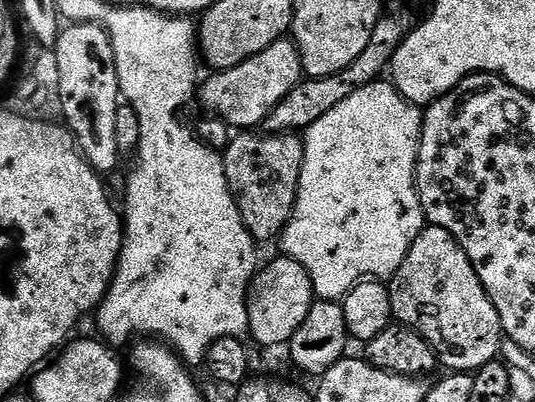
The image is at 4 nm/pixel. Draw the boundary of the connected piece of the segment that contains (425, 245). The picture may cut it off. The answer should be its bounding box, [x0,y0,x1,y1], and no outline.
[387,224,503,374]

